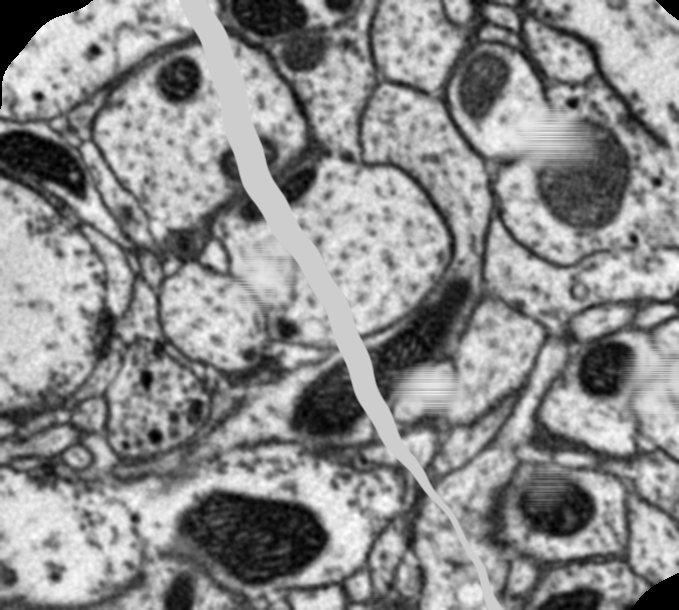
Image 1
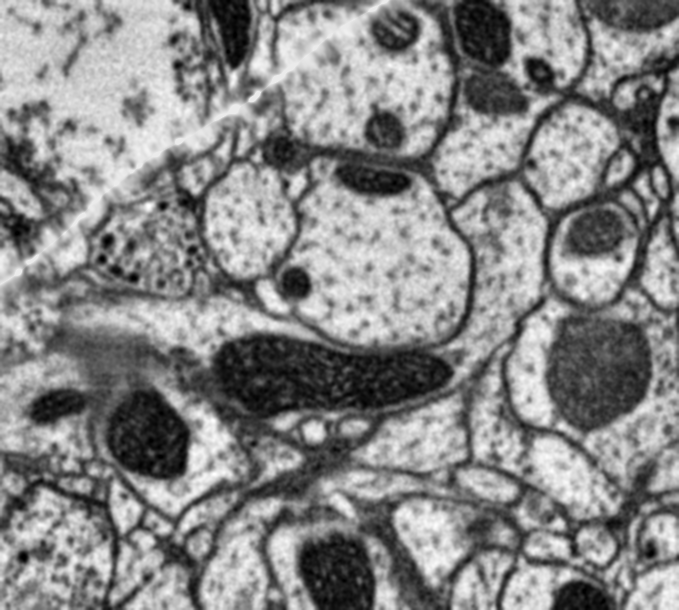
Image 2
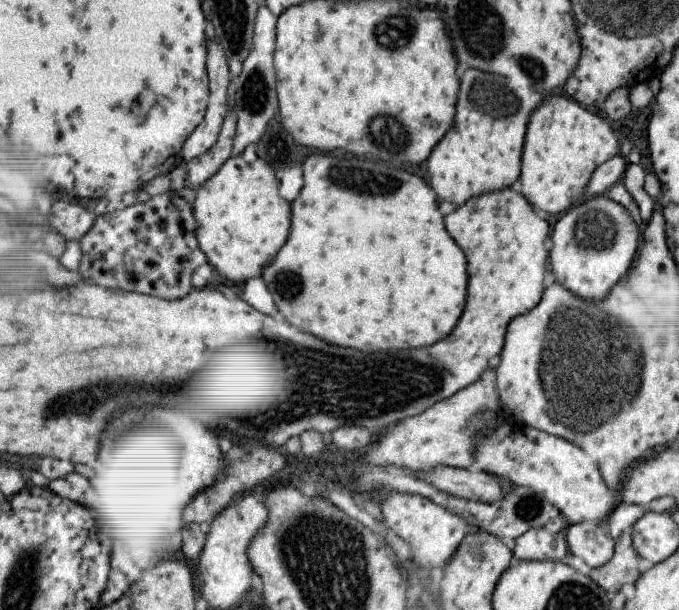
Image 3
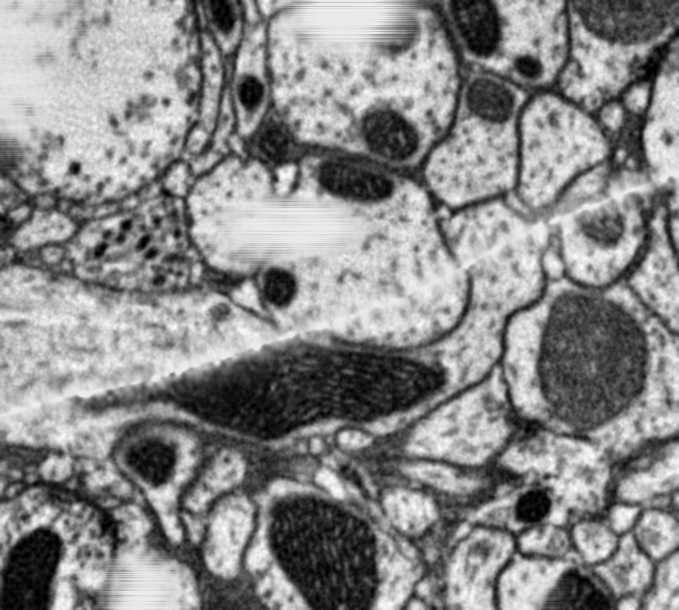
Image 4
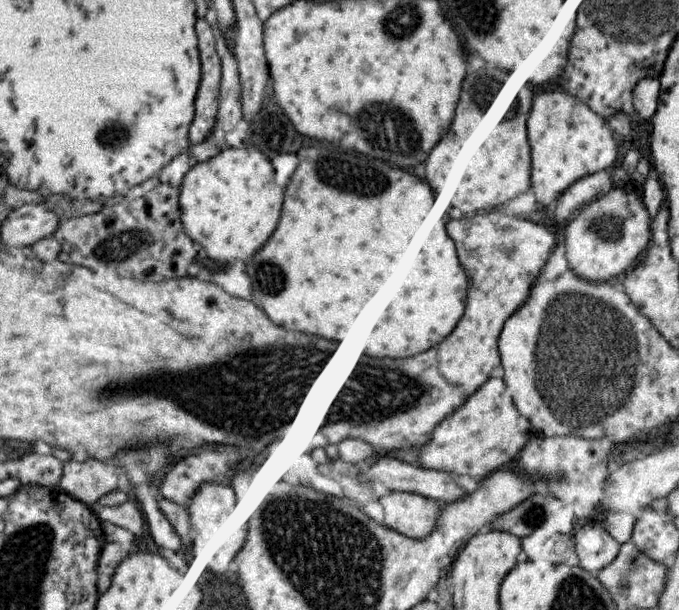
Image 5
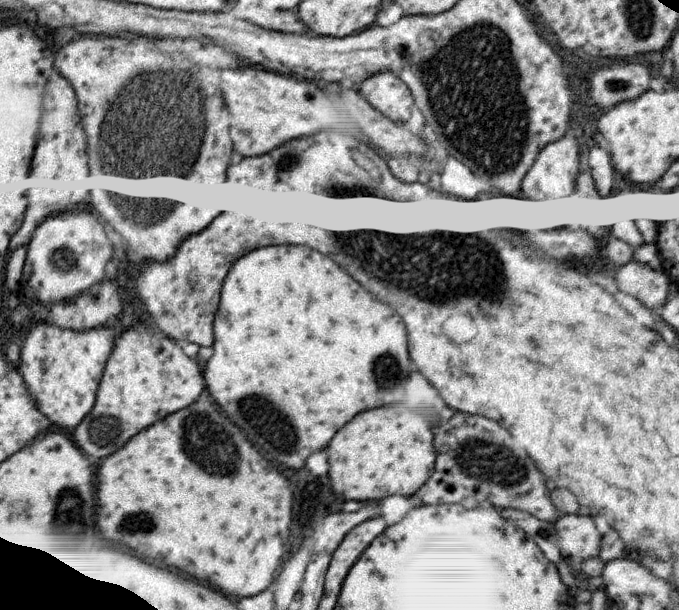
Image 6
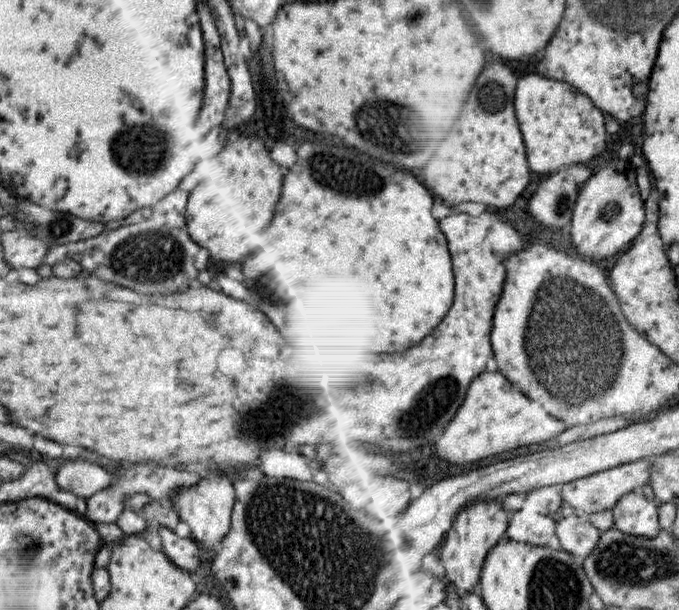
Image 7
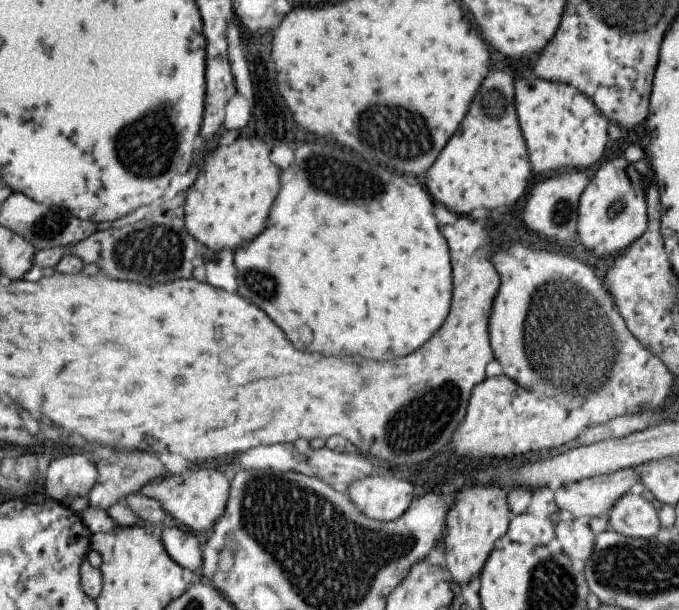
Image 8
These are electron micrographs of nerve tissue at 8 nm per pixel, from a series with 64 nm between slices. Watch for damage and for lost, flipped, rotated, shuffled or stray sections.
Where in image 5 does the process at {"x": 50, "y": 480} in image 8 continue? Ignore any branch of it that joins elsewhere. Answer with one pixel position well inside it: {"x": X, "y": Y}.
{"x": 80, "y": 479}

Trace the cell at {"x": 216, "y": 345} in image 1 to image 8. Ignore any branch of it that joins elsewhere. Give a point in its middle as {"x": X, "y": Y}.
{"x": 229, "y": 203}

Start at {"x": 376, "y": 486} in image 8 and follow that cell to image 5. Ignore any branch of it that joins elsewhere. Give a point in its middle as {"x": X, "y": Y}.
{"x": 407, "y": 513}

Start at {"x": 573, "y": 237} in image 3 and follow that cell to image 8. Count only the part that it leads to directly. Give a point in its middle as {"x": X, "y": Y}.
{"x": 612, "y": 214}

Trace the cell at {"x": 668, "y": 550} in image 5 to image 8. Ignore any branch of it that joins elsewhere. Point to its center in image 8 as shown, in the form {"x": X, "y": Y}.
{"x": 631, "y": 516}

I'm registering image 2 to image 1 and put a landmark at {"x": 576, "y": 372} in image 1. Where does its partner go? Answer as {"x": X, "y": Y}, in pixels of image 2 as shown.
{"x": 453, "y": 509}

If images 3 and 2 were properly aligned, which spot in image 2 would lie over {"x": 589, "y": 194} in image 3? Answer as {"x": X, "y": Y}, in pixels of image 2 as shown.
{"x": 593, "y": 191}

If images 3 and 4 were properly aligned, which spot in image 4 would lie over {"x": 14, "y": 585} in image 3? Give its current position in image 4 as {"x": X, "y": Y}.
{"x": 19, "y": 583}

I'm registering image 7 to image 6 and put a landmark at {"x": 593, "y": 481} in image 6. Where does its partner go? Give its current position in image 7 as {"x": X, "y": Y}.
{"x": 45, "y": 297}

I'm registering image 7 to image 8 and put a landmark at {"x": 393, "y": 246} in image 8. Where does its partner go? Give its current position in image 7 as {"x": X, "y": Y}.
{"x": 391, "y": 241}

